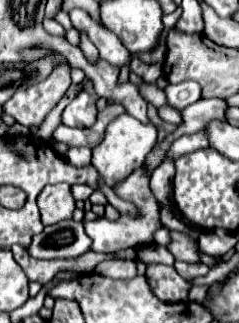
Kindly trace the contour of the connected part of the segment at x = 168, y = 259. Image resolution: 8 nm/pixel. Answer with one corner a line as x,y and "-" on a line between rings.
158,244
144,246
144,248
136,250
136,258
140,262
148,262
148,264
166,264
166,266
174,264
172,252
166,246
158,246

